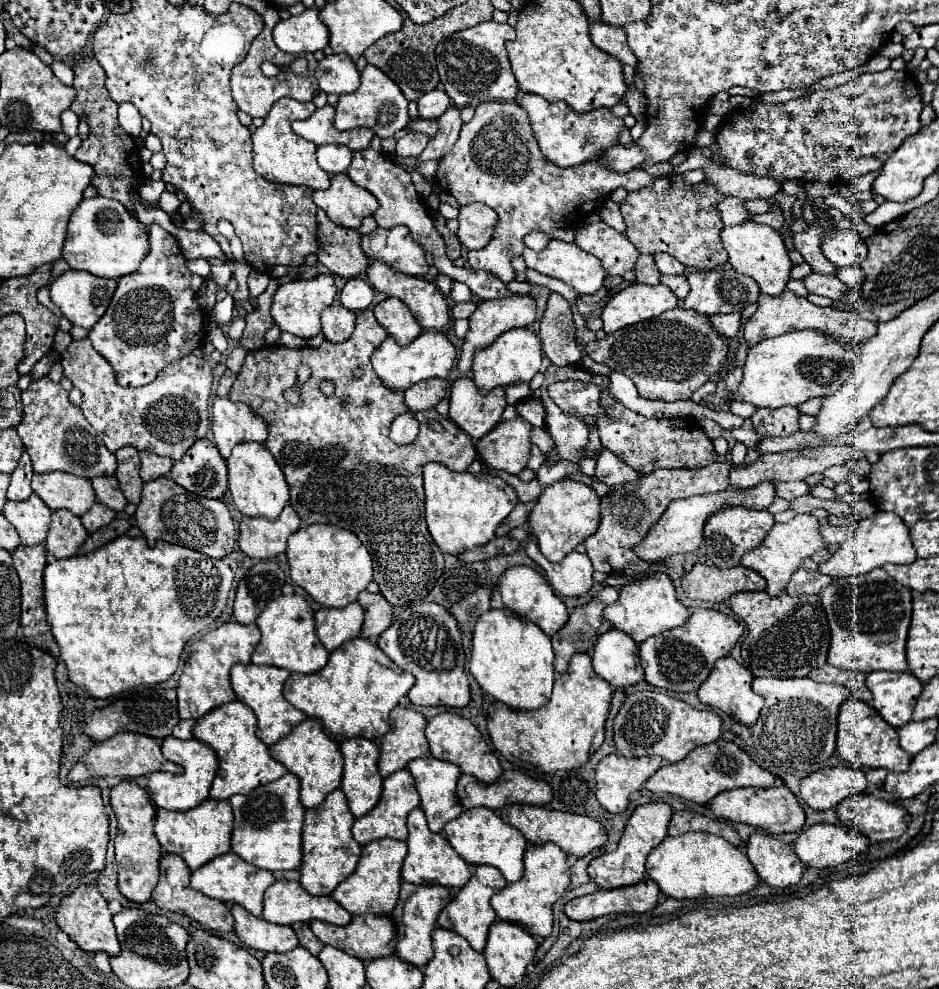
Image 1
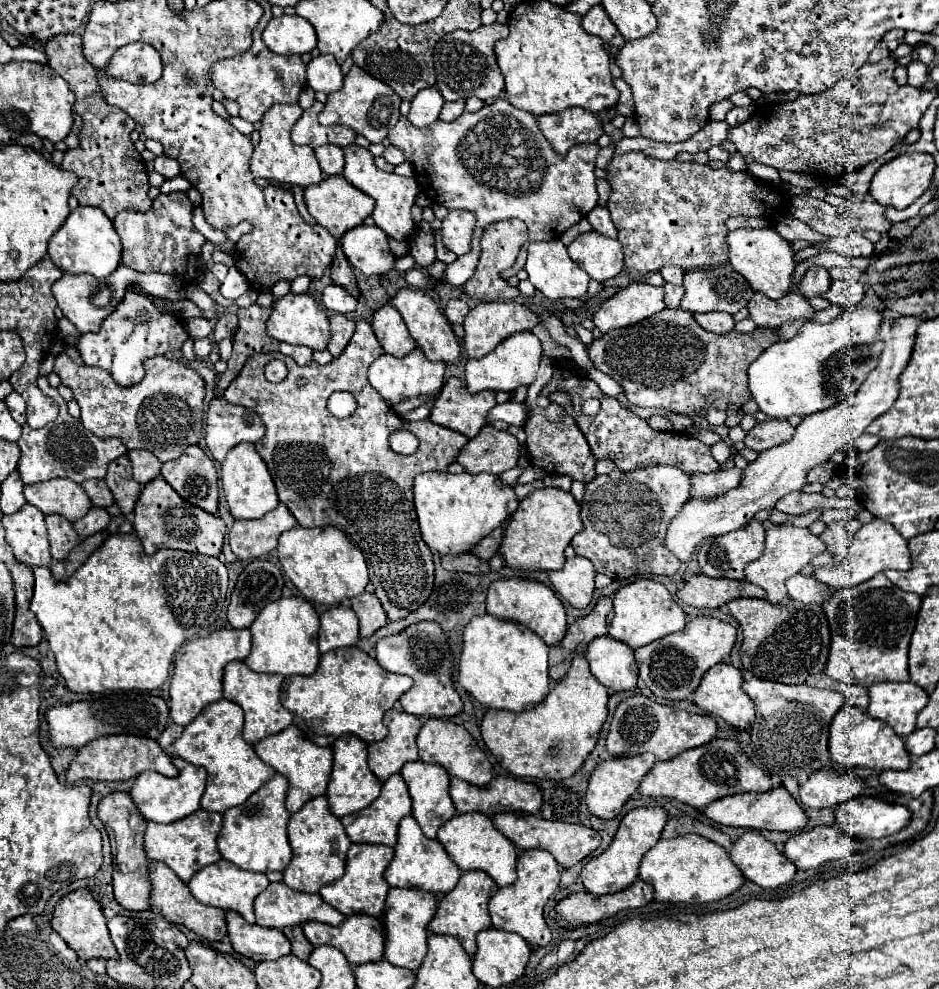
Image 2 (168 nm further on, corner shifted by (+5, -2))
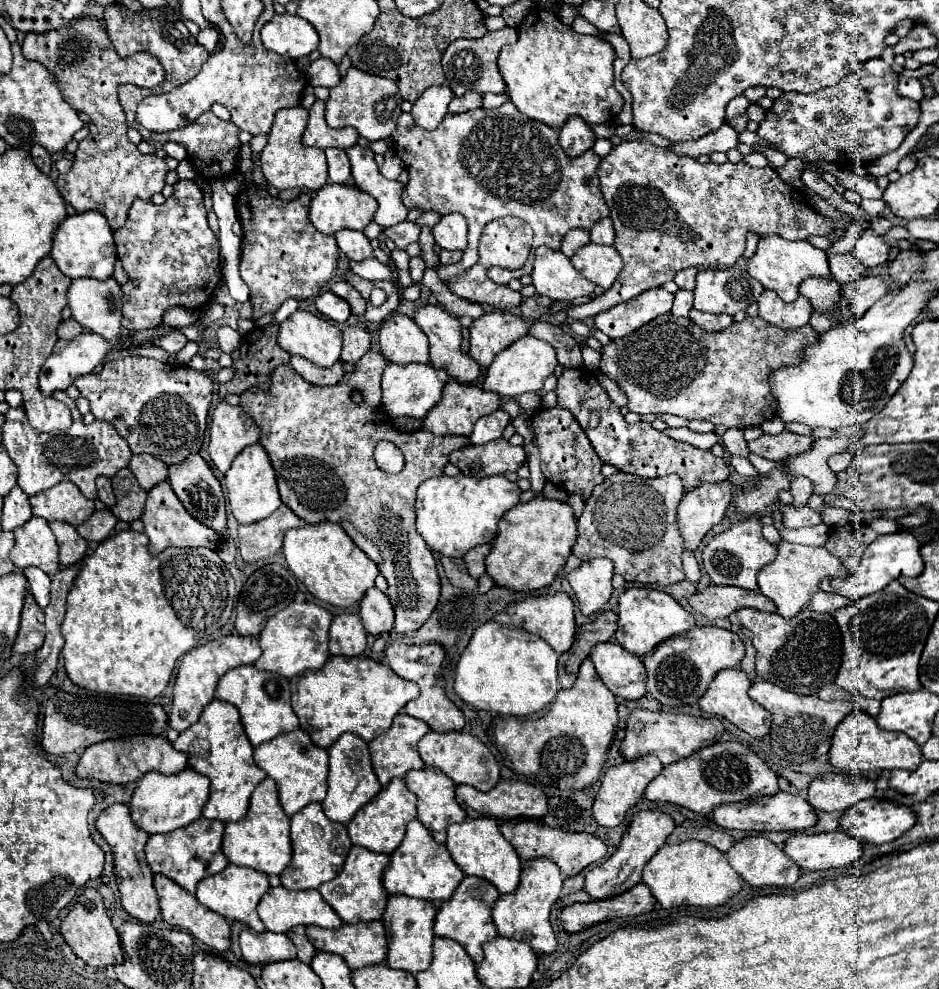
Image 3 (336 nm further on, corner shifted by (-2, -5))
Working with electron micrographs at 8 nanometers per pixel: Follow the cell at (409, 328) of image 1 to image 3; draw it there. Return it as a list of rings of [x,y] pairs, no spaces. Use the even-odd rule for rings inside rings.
[[[392,315],[380,325],[378,331],[380,353],[386,361],[408,365],[428,363],[428,337],[406,315]]]

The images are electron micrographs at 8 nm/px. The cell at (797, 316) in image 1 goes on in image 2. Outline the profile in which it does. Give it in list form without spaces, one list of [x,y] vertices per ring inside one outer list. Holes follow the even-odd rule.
[[[757,292],[747,304],[747,308],[759,328],[777,328],[793,320],[811,320],[815,314],[807,298],[799,292],[787,292],[779,300],[769,300],[767,296]]]

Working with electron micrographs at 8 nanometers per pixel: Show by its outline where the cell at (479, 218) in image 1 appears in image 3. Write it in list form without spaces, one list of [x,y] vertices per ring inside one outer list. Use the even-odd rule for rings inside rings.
[[[450,213],[450,215],[444,215],[432,227],[432,237],[438,247],[448,249],[448,251],[456,251],[456,249],[464,249],[468,245],[466,231],[468,231],[466,219],[460,213]]]

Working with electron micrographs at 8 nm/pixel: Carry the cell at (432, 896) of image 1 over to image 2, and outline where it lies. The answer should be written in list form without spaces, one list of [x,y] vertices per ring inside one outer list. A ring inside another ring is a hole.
[[[389,888],[385,902],[385,958],[393,966],[417,970],[427,954],[427,924],[437,910],[437,900],[431,892],[413,888]]]

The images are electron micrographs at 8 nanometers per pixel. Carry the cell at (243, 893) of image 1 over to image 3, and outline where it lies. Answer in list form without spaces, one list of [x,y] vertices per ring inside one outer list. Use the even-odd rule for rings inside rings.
[[[228,865],[222,873],[216,873],[204,881],[200,881],[198,891],[196,891],[196,899],[208,907],[210,911],[220,913],[226,919],[232,921],[240,921],[246,923],[250,929],[262,933],[264,931],[264,923],[260,921],[258,913],[256,913],[256,905],[262,899],[262,895],[270,889],[268,885],[268,875],[256,871],[256,869],[248,869],[248,867],[238,867],[238,865]]]

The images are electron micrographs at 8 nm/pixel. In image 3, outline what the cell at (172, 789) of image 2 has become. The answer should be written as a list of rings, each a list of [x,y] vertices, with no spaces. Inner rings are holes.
[[[184,769],[176,775],[164,775],[158,771],[146,773],[138,779],[138,785],[132,793],[132,801],[128,805],[134,825],[150,835],[170,833],[174,829],[190,825],[202,815],[202,807],[208,801],[208,785],[210,781],[194,769]]]

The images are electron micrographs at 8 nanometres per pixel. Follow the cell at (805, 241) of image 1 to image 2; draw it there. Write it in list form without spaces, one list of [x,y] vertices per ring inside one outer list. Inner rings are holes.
[[[811,266],[799,284],[799,292],[807,298],[821,296],[823,292],[827,292],[829,284],[831,284],[829,270],[823,266]]]

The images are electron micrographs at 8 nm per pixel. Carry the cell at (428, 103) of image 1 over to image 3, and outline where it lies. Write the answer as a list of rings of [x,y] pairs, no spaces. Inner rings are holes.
[[[446,85],[432,87],[416,99],[410,115],[422,129],[436,129],[444,119],[444,115],[448,113],[450,101],[452,101],[452,89],[448,89]]]

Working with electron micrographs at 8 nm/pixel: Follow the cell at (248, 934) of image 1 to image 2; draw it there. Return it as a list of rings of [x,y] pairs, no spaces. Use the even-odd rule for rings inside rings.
[[[227,912],[227,930],[233,950],[255,962],[277,960],[291,952],[289,940],[281,930],[247,924],[237,912]]]

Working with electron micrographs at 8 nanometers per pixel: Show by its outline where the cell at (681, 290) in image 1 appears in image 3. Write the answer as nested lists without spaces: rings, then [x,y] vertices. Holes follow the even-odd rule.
[[[680,289],[680,291],[676,293],[672,313],[674,313],[676,317],[684,317],[684,315],[688,315],[688,311],[692,309],[692,301],[694,301],[692,291],[682,291],[682,289]]]

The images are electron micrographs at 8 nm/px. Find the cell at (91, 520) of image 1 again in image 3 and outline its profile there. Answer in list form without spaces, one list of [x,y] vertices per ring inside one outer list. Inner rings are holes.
[[[102,509],[102,511],[94,511],[92,517],[84,525],[76,527],[76,531],[88,543],[100,543],[100,541],[104,541],[106,537],[112,535],[116,521],[118,519],[114,517],[114,513],[110,509]]]

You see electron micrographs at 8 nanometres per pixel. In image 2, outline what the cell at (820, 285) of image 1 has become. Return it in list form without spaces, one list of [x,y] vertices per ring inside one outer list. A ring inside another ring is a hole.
[[[833,280],[829,290],[823,294],[825,300],[831,304],[837,304],[841,308],[849,308],[861,302],[865,294],[865,286],[859,282],[847,282],[847,280]]]

